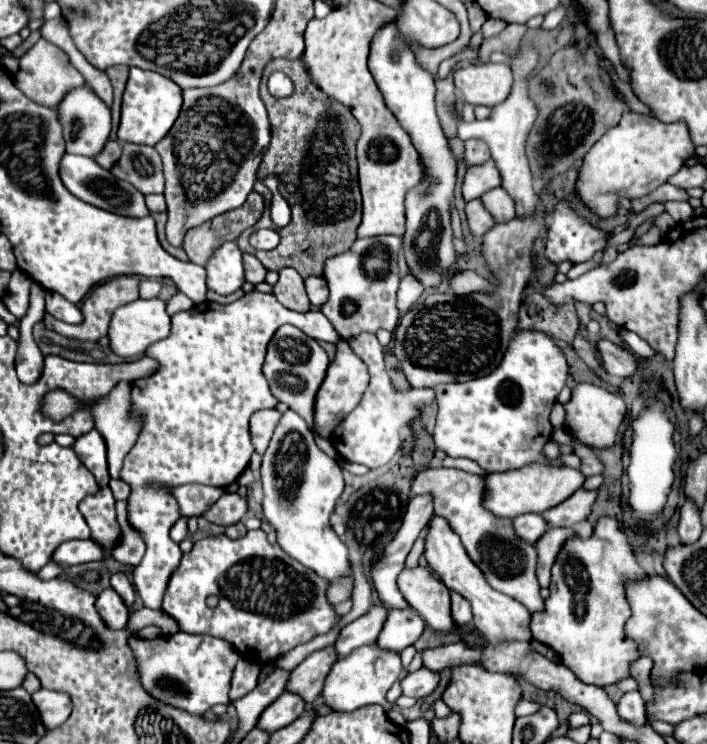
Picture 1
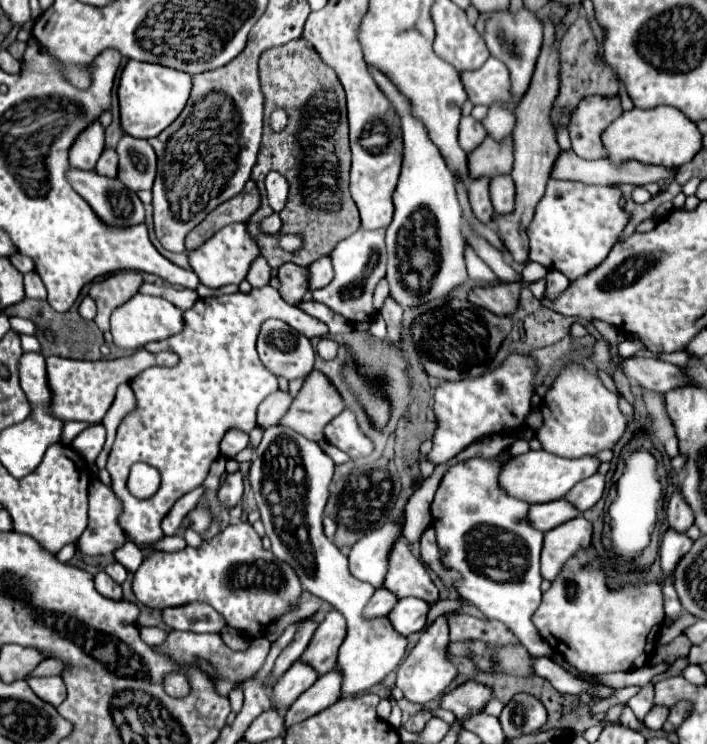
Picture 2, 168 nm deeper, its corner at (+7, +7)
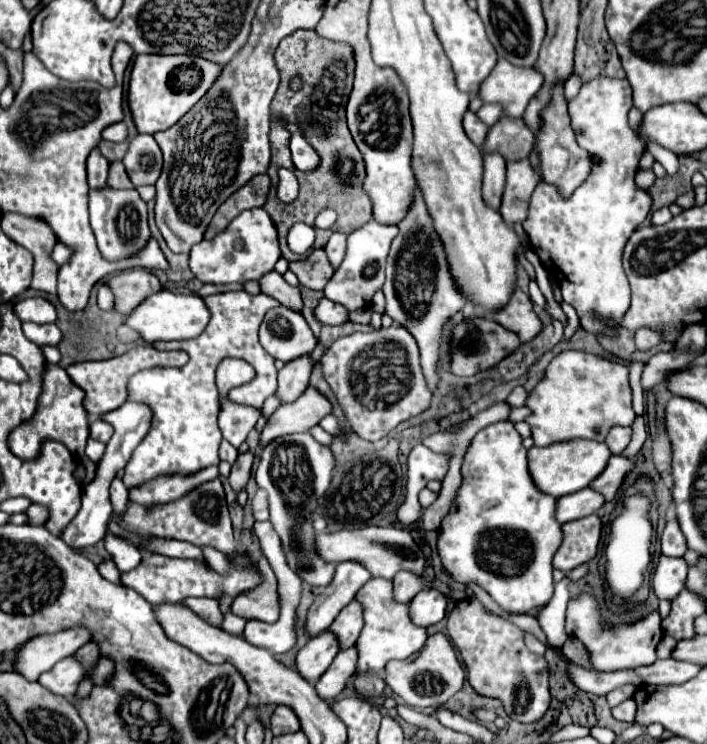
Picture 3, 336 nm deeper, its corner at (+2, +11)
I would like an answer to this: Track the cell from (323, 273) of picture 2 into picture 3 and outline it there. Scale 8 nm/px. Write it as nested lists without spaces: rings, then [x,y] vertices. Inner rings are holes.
[[[334,232],[332,236],[330,236],[330,240],[328,240],[328,244],[326,244],[326,254],[330,256],[330,262],[334,264],[334,268],[338,268],[340,266],[340,262],[342,262],[342,258],[344,258],[344,254],[346,254],[346,234],[342,234],[342,232]]]

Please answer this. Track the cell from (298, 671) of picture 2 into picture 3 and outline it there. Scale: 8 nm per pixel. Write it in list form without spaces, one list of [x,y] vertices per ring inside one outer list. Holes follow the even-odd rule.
[[[330,630],[320,632],[298,652],[298,658],[296,658],[298,672],[308,682],[316,682],[328,670],[328,666],[332,664],[338,652],[340,652],[340,642],[336,634]]]

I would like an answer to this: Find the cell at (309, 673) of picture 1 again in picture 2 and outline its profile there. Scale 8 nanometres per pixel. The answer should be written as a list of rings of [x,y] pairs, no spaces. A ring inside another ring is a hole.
[[[331,610],[315,630],[299,662],[311,666],[319,676],[331,672],[335,668],[337,650],[345,640],[345,632],[347,632],[347,626],[345,626],[343,614],[337,610]]]

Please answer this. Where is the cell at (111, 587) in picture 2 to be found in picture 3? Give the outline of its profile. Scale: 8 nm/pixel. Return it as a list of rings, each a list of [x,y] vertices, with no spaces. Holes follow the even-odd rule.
[[[104,560],[100,566],[98,566],[98,572],[108,580],[108,582],[114,582],[114,584],[120,584],[120,572],[116,568],[116,564],[112,560]]]

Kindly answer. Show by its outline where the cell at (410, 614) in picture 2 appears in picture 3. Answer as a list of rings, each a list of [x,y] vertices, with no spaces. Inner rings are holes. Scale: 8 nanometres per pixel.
[[[430,588],[414,596],[414,600],[410,602],[410,616],[414,616],[414,622],[422,626],[438,624],[446,616],[446,604],[448,604],[446,596]]]

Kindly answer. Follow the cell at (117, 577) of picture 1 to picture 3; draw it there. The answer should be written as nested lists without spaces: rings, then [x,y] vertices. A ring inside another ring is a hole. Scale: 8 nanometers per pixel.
[[[108,530],[106,536],[104,536],[104,546],[106,546],[108,554],[112,556],[116,568],[120,572],[128,572],[128,570],[132,570],[134,566],[140,564],[140,558],[142,558],[140,550],[128,538],[116,536]]]

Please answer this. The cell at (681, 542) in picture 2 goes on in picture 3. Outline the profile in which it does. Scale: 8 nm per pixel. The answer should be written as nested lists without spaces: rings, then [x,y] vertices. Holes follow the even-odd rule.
[[[662,556],[652,576],[652,590],[658,596],[658,600],[672,602],[686,588],[686,574],[688,566],[684,558]]]

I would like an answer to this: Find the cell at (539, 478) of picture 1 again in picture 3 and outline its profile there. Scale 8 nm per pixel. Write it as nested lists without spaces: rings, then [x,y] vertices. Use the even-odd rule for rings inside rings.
[[[580,438],[556,442],[556,444],[550,444],[544,448],[534,446],[528,450],[530,474],[542,492],[560,498],[560,496],[574,494],[574,492],[590,486],[590,482],[604,472],[610,454],[612,452],[608,450],[608,446],[604,442],[592,442],[592,440],[580,440]]]

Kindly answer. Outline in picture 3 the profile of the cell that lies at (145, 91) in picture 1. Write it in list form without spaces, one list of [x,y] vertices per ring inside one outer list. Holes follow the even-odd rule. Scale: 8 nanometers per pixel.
[[[138,54],[130,74],[128,104],[138,132],[154,134],[174,126],[212,86],[220,76],[222,66],[202,56],[192,54]]]

